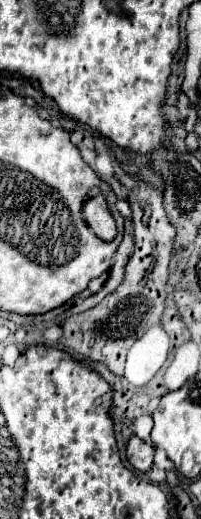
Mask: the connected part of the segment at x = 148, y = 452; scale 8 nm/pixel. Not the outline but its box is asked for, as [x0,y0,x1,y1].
[126,435,154,471]

